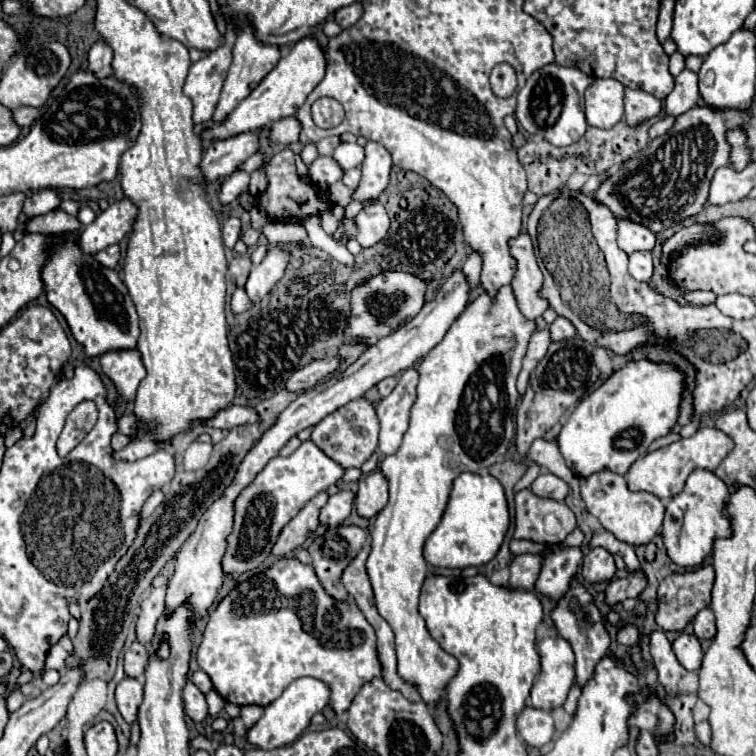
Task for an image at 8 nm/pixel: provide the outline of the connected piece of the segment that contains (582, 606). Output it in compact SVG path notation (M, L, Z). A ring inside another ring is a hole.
M574 580L572 588L564 596L564 600L560 600L560 604L556 604L556 608L552 610L552 620L554 620L560 636L570 642L570 646L576 654L576 684L582 688L592 678L596 664L602 660L602 656L606 654L606 650L610 646L610 636L604 628L598 608L592 604L592 596L586 592L586 588ZM568 602L578 602L578 604L568 606Z

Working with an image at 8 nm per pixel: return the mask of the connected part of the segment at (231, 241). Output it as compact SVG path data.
M230 216L224 226L222 226L222 238L224 238L224 244L228 248L232 248L236 244L236 240L240 238L240 218L236 216Z

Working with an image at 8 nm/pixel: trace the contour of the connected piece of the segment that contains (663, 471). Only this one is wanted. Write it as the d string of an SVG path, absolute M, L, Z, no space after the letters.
M698 428L698 432L690 438L682 438L674 444L668 444L660 450L648 452L646 456L640 456L628 470L626 474L626 482L630 490L642 490L642 492L650 492L654 496L658 496L660 500L670 500L672 496L680 494L686 478L690 472L694 472L696 468L702 470L716 470L718 464L732 452L734 442L730 436L726 436L724 432L720 432L718 428Z

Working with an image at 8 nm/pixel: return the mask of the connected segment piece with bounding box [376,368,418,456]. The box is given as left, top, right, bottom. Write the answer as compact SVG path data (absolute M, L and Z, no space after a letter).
M416 368L404 370L392 394L382 398L376 408L380 420L378 452L382 452L384 456L394 454L402 442L402 436L408 428L408 414L416 400L416 386L418 386L418 370Z

